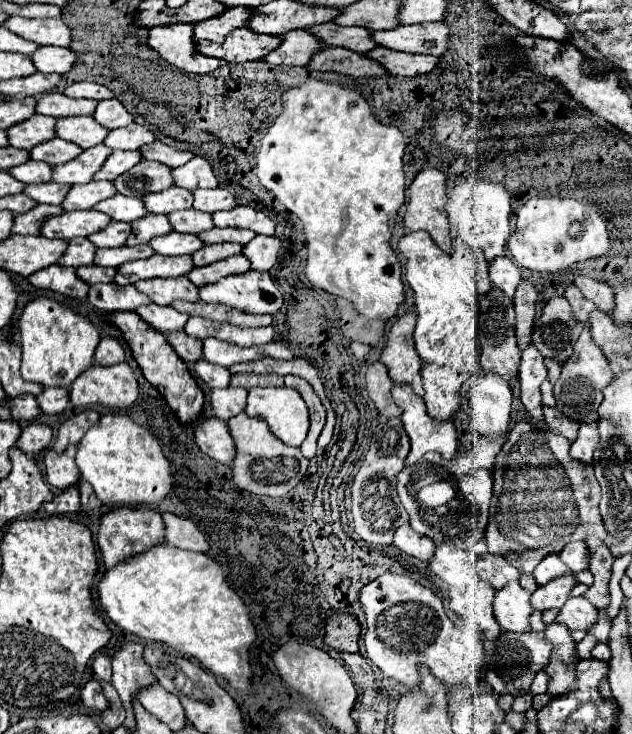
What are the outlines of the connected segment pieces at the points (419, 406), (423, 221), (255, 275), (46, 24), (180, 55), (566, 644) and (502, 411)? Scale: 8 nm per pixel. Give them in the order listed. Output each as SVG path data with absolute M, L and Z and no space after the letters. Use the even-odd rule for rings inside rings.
M394 383L394 385L392 385L392 397L394 397L394 401L400 403L400 407L402 407L402 417L400 417L400 419L402 419L402 423L404 423L404 429L406 429L406 433L408 433L408 437L410 437L410 445L412 445L410 455L408 455L408 459L406 459L406 465L418 463L418 459L420 459L424 453L428 453L428 451L438 451L438 453L442 453L444 459L452 459L454 453L456 453L456 449L458 449L456 429L454 429L452 421L436 421L436 419L432 419L432 417L428 415L426 407L424 407L422 397L416 395L414 389L412 389L412 385L408 385L408 383Z
M434 167L418 171L414 183L410 185L410 201L404 215L404 225L408 231L428 231L440 249L452 253L450 225L444 205L446 175Z
M246 271L240 275L224 277L214 285L200 289L204 303L222 303L248 313L276 313L282 307L282 295L272 281L270 273Z
M10 17L4 23L16 35L30 39L40 45L60 45L70 47L72 43L72 29L62 19L24 19L24 17Z
M174 23L174 25L156 25L150 29L148 45L160 53L170 65L188 71L188 73L210 73L222 65L222 59L206 57L196 51L194 43L194 25L192 23Z
M557 624L558 629L548 629L546 631L546 639L550 639L553 644L550 663L544 669L552 677L552 681L548 685L550 695L562 695L568 689L576 687L576 683L574 683L574 665L576 665L578 659L572 659L574 641L570 637L568 628L562 624Z
M480 373L470 391L470 427L480 435L504 435L508 431L512 391L504 377Z

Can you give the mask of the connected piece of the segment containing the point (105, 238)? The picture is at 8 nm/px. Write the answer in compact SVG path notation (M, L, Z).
M112 221L106 229L92 233L88 239L96 245L96 247L122 247L126 245L128 235L132 233L130 223L120 223L120 221Z

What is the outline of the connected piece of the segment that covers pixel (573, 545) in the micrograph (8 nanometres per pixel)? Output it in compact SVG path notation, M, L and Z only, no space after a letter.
M571 541L560 552L559 557L572 572L588 568L589 553L583 541Z

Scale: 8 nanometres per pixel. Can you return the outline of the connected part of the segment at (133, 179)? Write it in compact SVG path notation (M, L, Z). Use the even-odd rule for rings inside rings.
M140 161L130 171L114 181L118 193L128 197L144 197L154 191L164 191L174 185L172 167L158 161Z

